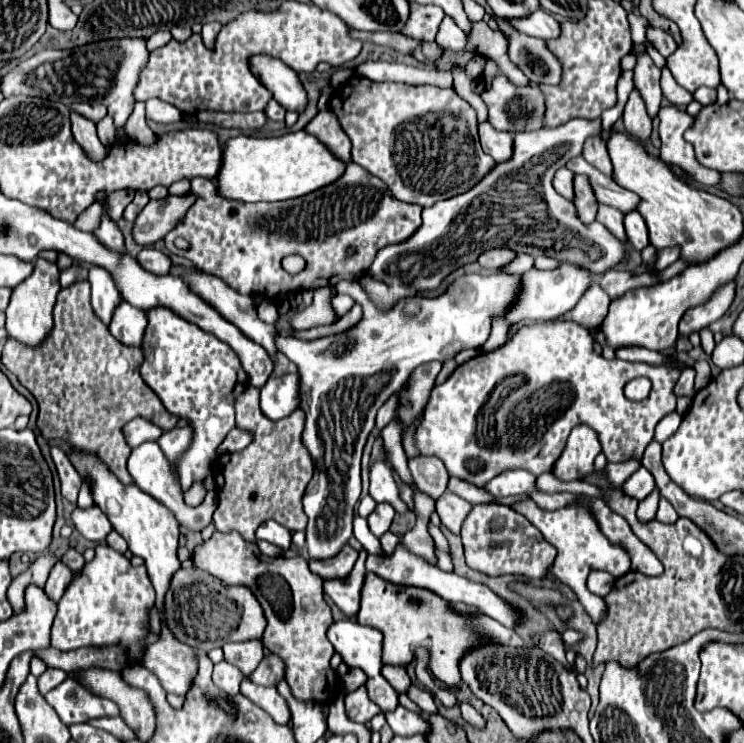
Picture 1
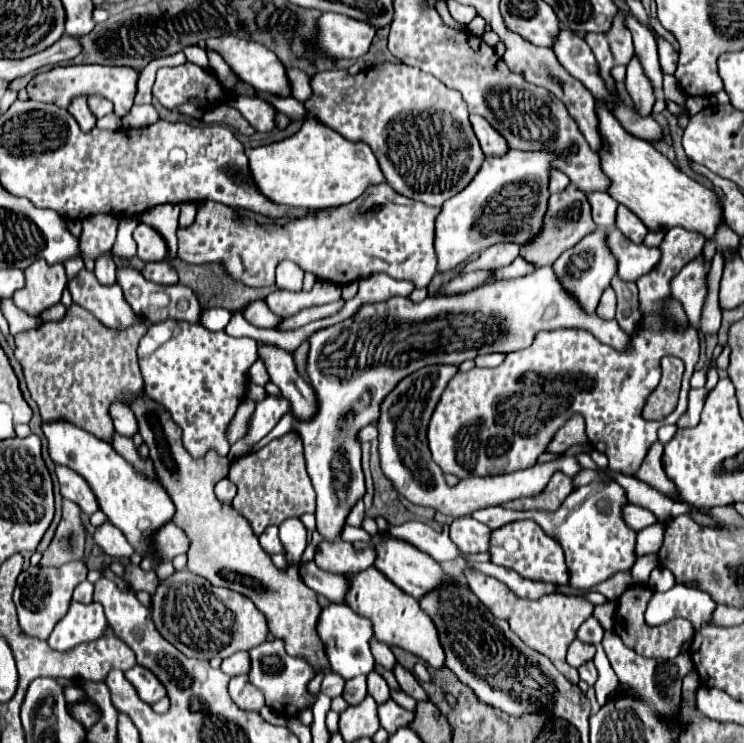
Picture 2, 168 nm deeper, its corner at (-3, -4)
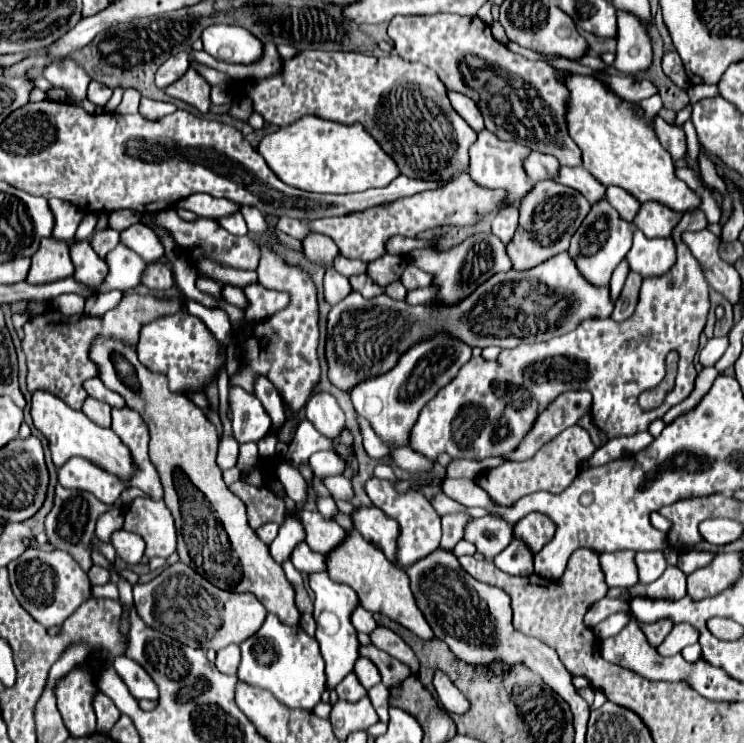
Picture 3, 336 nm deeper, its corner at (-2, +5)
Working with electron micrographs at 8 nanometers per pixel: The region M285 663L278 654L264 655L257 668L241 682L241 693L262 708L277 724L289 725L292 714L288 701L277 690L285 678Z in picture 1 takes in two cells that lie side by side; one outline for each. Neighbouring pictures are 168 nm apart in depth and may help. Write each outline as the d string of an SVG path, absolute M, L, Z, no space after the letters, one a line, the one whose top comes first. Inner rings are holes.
M270 652L264 655L257 668L248 678L253 684L266 687L277 687L282 678L285 678L285 663L278 654Z
M248 677L241 682L241 693L258 707L262 708L277 724L289 725L292 714L288 701L281 696L277 687L253 684Z

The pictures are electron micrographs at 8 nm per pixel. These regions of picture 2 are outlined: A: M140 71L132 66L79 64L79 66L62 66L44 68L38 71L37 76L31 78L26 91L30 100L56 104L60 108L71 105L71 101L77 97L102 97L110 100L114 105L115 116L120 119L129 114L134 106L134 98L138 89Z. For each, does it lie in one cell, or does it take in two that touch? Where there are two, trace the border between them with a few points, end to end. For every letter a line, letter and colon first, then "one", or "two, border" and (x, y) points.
A: one

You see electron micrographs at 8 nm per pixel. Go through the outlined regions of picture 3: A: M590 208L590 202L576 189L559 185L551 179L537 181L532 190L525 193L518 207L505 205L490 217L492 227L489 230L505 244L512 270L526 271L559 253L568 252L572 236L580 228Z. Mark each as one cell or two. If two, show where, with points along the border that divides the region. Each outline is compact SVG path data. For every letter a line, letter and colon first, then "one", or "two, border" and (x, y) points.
A: two, border (518, 207), (518, 224), (506, 244)

